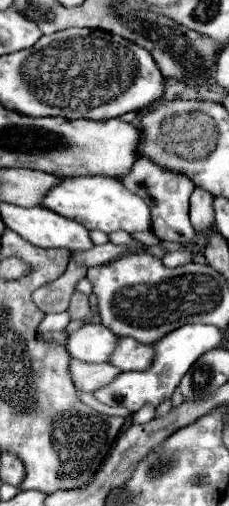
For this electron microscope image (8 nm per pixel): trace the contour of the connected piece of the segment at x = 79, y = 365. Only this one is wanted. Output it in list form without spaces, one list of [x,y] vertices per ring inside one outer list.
[[[69,360],[71,382],[77,390],[93,392],[99,386],[105,386],[111,378],[115,378],[121,370],[115,370],[111,364],[89,364],[79,360]]]

